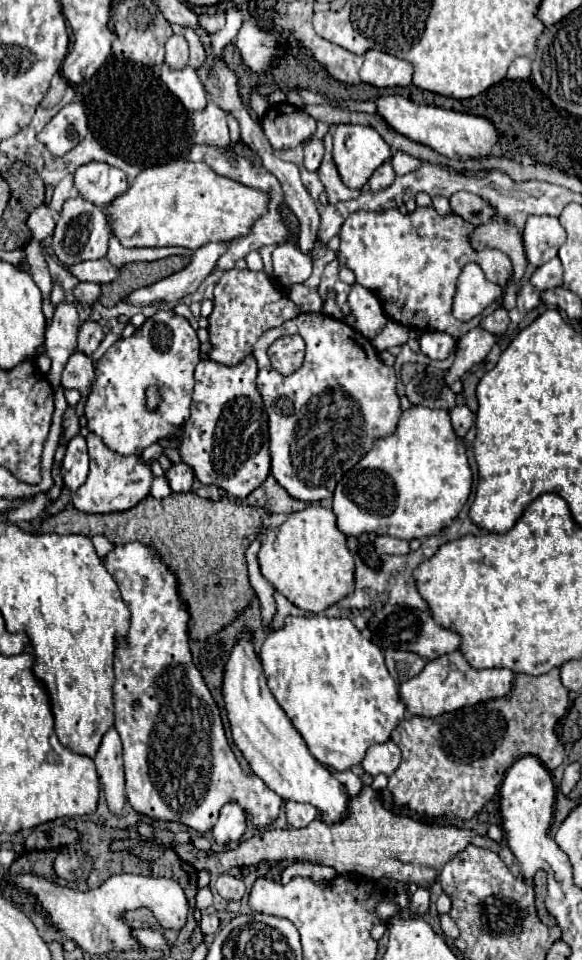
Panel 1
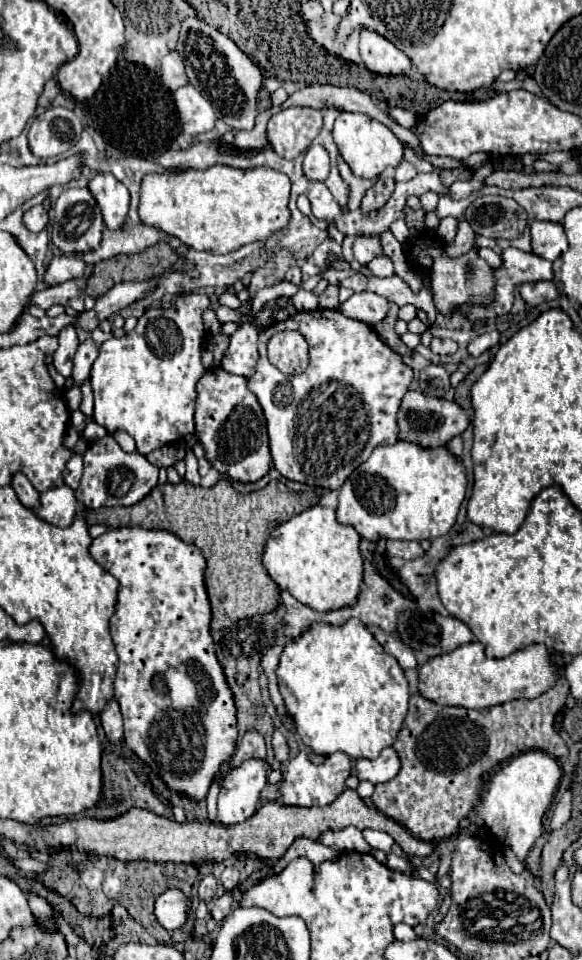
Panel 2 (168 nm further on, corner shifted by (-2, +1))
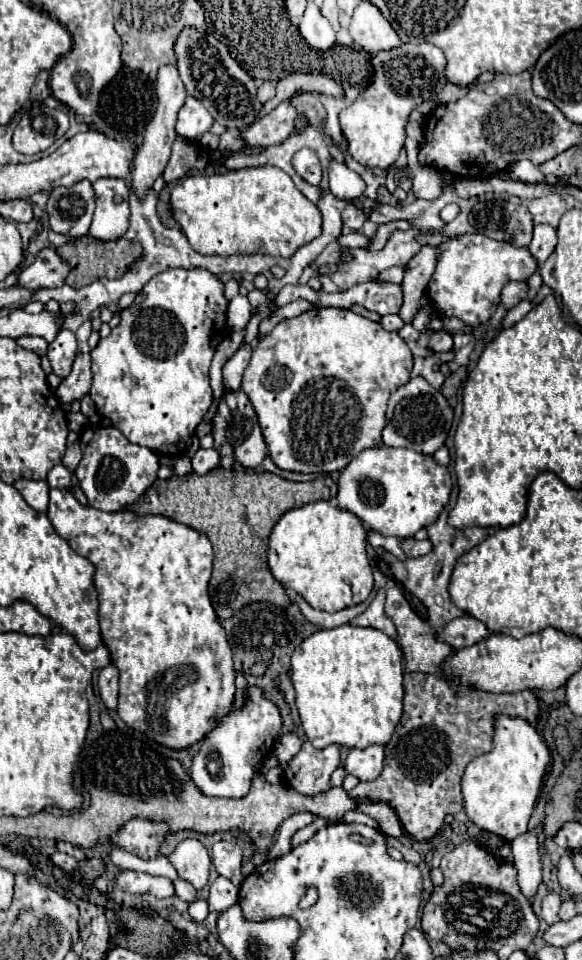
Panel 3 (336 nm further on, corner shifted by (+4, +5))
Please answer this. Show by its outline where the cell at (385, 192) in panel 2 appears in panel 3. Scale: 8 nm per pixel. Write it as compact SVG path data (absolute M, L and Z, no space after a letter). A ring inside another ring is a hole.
M349 204L343 212L341 212L341 220L343 220L343 226L345 228L351 228L351 230L359 230L363 226L363 222L367 220L365 212L359 210L357 206Z

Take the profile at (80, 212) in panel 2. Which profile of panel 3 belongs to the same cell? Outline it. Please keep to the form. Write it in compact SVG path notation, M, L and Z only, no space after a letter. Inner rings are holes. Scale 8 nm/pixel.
M81 180L69 188L53 188L47 202L49 226L57 234L81 238L89 232L95 210L95 190L89 180Z

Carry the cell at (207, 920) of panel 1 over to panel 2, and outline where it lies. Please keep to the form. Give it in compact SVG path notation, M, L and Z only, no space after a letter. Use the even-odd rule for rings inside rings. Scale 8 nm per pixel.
M223 894L221 898L213 900L209 908L211 908L211 916L213 916L213 920L221 922L221 920L231 912L231 896L229 896L229 894Z

